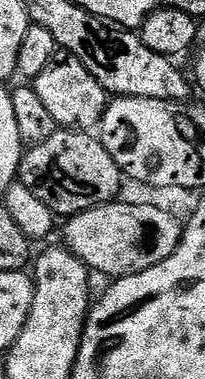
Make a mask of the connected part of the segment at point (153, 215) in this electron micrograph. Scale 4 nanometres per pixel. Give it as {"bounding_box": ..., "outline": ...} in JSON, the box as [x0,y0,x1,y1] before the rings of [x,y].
{"bounding_box":[69,204,183,278],"outline":[[[101,204],[79,216],[69,217],[69,249],[78,255],[91,273],[103,272],[109,278],[140,274],[168,258],[182,241],[183,221],[166,208],[154,204]]]}

